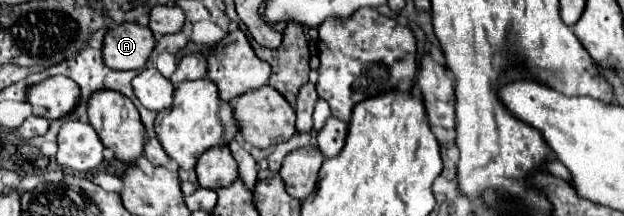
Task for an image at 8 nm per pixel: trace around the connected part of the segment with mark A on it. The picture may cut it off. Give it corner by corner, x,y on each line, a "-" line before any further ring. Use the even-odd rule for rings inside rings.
123,22
109,28
103,40
103,62
113,70
139,70
155,48
153,32
145,26

